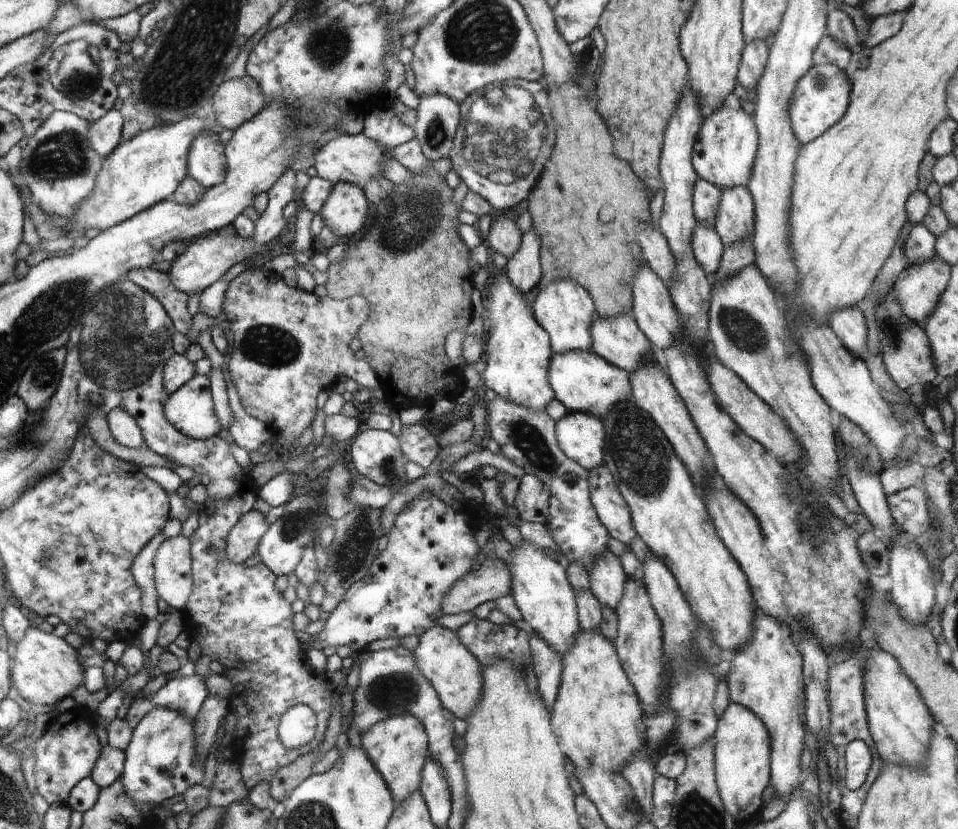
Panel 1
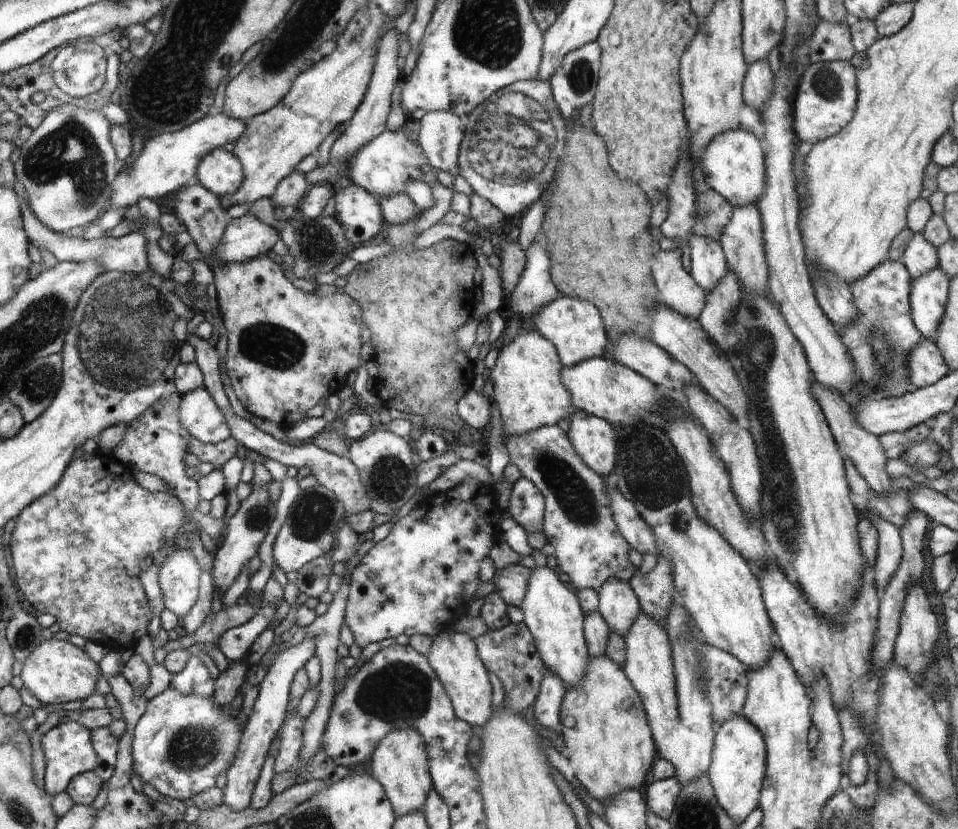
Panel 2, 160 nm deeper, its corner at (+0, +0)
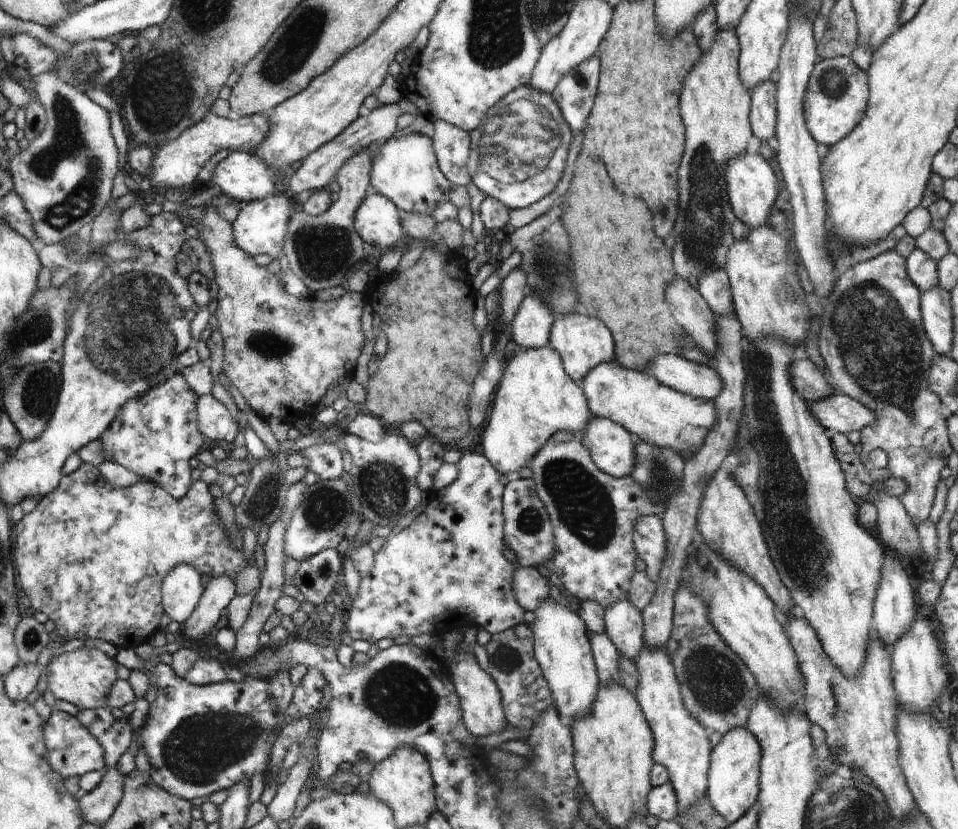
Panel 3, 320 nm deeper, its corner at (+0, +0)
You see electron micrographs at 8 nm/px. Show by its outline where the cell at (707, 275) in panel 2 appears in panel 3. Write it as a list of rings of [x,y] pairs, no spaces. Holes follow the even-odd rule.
[[[725,269],[708,272],[699,280],[697,291],[716,316],[729,317],[734,314],[733,296]]]

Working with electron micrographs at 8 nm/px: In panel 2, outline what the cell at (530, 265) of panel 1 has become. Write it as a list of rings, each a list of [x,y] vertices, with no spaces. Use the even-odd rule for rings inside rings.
[[[534,241],[526,251],[526,258],[524,272],[511,292],[512,312],[523,318],[524,326],[553,341],[564,367],[574,367],[585,360],[607,356],[611,342],[605,331],[604,318],[596,306],[574,297],[558,298],[559,290],[550,274],[551,260],[546,247]]]

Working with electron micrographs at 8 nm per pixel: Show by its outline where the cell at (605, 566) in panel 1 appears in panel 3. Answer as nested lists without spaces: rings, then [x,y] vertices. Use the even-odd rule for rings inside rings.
[[[629,600],[614,603],[604,611],[605,633],[620,655],[635,661],[645,648],[644,623],[641,610]]]

